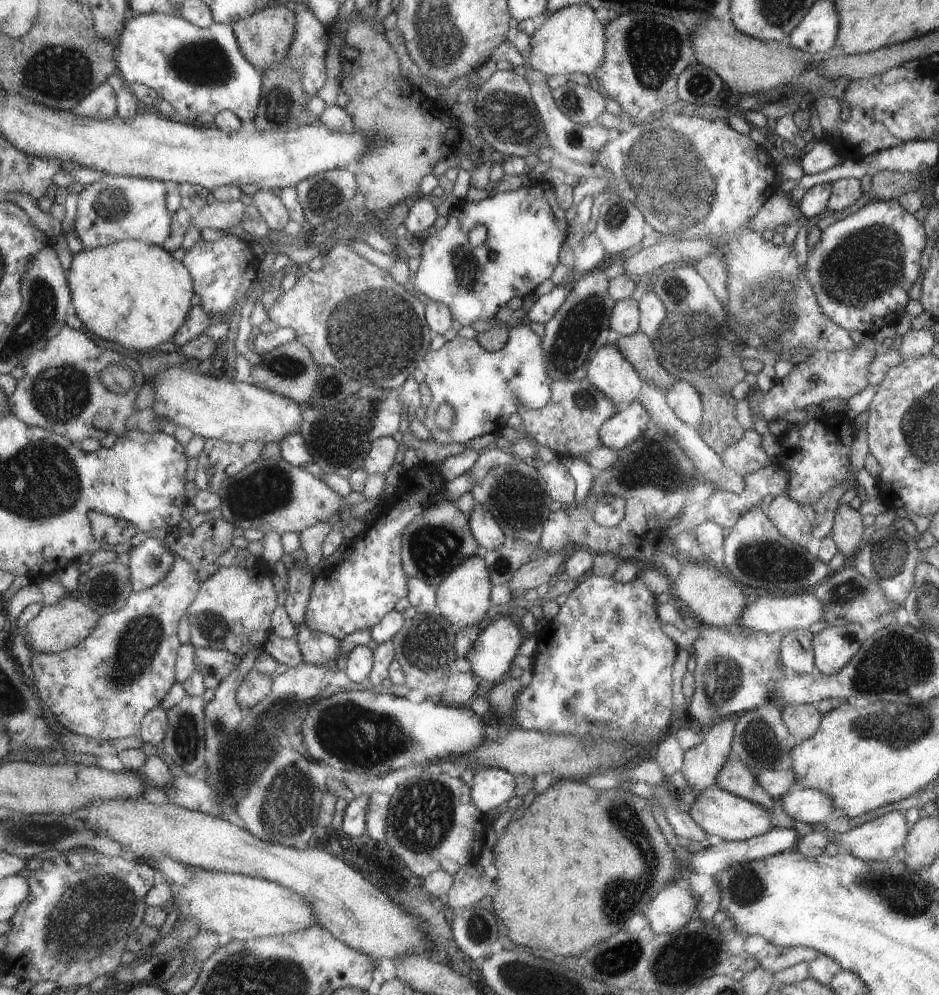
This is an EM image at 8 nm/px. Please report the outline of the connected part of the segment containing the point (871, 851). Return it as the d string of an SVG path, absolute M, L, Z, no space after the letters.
M893 809L865 822L844 834L826 834L828 842L845 842L852 856L860 860L883 861L892 859L902 851L909 826L904 813Z

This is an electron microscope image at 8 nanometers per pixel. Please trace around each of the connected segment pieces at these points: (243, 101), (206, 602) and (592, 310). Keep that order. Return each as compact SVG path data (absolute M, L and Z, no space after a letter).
M179 13L130 14L117 44L117 64L125 84L146 85L175 108L176 116L191 121L195 121L200 114L210 113L215 117L230 111L239 116L244 124L252 126L262 104L263 71L259 71L243 55L234 26L228 23L214 22L212 26L199 27Z
M221 567L212 578L201 582L199 595L187 610L190 642L195 648L220 649L243 658L268 642L276 609L277 588L271 576L265 576L263 570Z
M603 265L586 276L574 280L567 297L557 311L544 325L540 335L540 350L544 357L547 377L551 381L579 381L586 377L586 371L601 346L606 344L608 332L607 314L614 303L607 297L608 280L604 278Z

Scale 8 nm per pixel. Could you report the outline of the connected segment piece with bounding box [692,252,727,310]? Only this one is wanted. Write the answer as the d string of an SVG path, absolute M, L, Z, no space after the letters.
M706 255L693 263L695 273L707 284L719 307L727 310L726 268L718 255Z

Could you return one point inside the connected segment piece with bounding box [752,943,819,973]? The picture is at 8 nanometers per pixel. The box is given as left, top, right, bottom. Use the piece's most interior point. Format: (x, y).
(777, 958)

